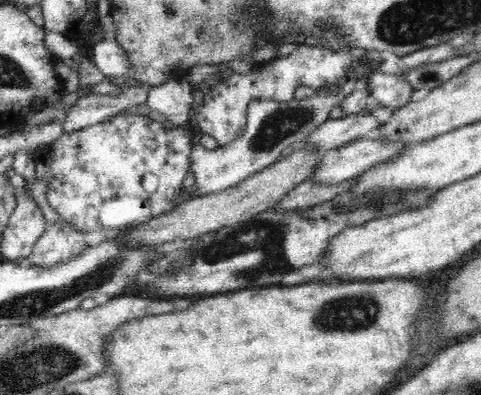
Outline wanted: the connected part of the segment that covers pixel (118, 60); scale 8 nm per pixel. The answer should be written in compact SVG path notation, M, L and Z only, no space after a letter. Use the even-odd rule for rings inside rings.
M102 39L92 48L94 62L107 78L124 76L129 74L130 61L128 55L119 46L117 41Z

